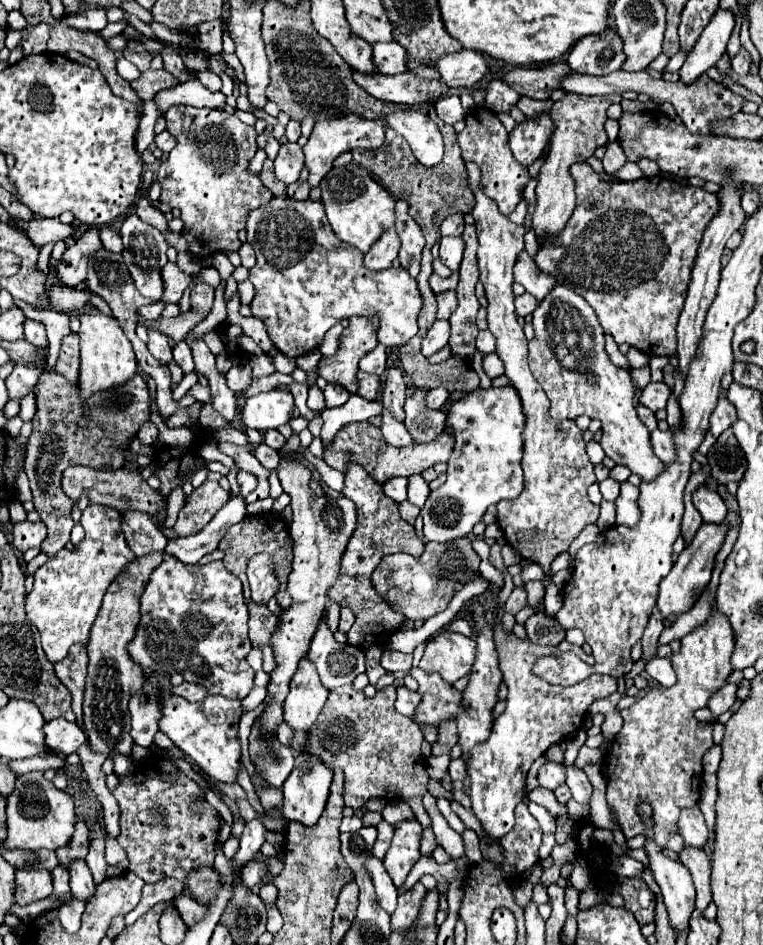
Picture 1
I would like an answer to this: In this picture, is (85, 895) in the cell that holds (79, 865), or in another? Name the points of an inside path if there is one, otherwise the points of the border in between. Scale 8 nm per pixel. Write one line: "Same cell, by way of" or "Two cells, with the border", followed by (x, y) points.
Same cell, by way of (80, 880)

